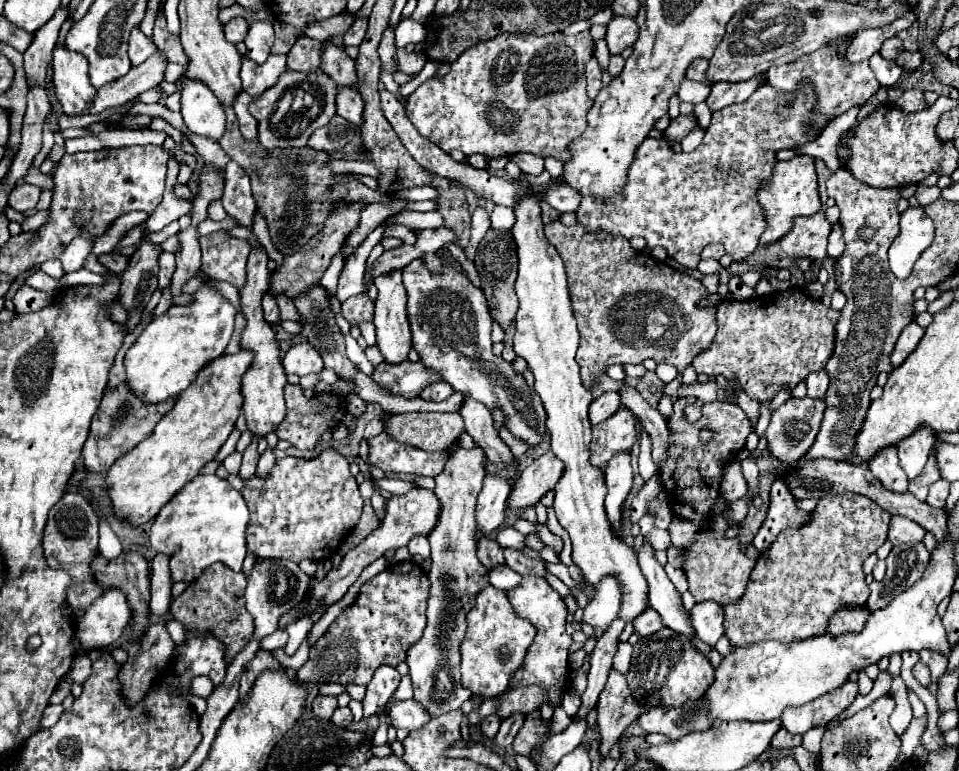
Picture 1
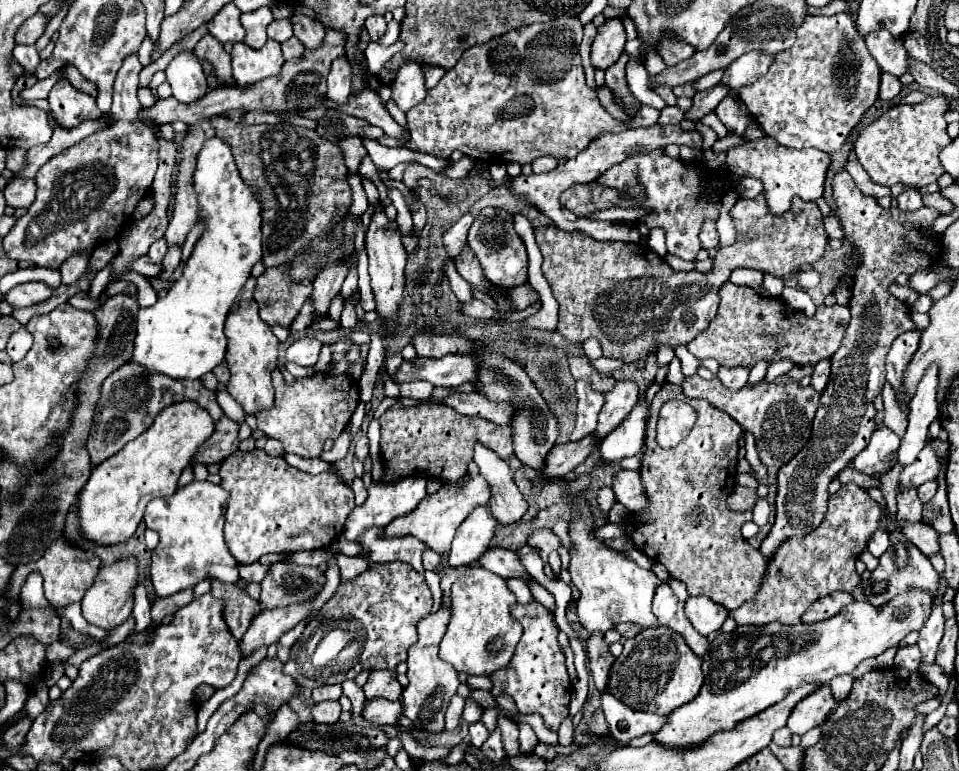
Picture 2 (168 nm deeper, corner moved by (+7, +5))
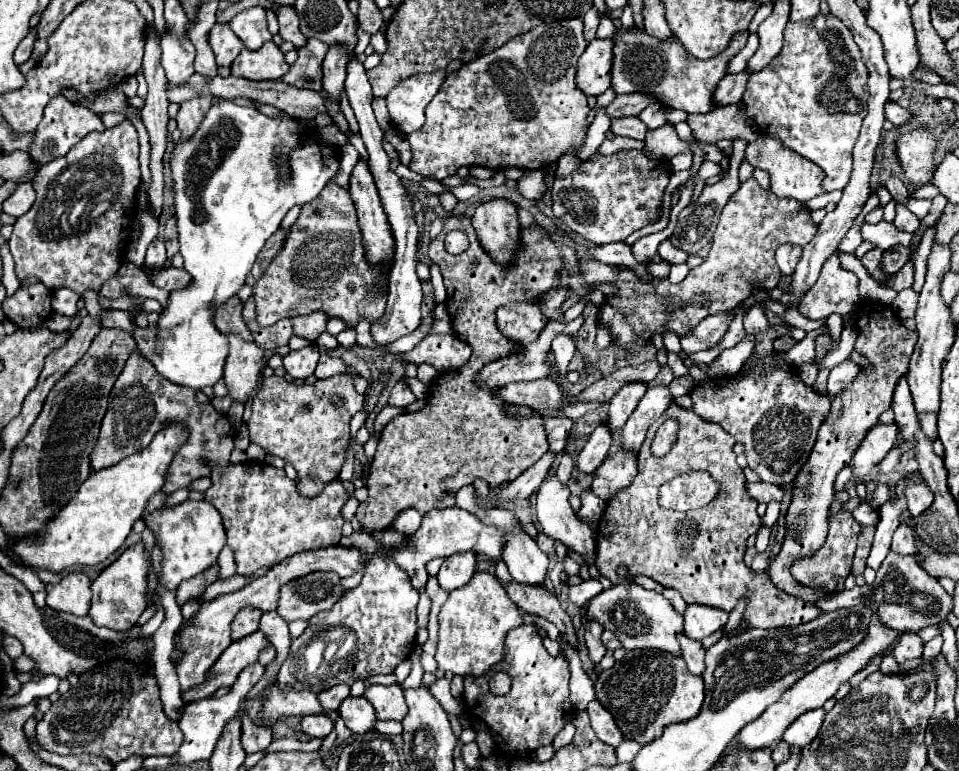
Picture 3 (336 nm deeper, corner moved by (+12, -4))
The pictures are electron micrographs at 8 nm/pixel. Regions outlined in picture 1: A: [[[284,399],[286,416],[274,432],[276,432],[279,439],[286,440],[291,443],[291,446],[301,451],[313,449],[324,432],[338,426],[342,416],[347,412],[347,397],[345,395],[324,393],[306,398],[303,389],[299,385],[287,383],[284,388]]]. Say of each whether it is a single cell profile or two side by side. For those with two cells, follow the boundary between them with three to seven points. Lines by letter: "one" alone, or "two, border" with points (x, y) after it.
A: one

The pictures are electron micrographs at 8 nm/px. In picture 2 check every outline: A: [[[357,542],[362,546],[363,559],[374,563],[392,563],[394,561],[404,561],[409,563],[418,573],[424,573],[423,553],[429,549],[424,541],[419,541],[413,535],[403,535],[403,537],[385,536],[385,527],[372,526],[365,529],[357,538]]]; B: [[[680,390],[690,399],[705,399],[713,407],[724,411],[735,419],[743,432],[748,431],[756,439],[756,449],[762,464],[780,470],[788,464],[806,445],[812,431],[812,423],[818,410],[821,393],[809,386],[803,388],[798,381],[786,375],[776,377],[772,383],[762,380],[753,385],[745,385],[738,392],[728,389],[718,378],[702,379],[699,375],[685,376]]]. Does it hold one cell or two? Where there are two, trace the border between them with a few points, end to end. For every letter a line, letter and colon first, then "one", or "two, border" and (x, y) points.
A: one
B: one

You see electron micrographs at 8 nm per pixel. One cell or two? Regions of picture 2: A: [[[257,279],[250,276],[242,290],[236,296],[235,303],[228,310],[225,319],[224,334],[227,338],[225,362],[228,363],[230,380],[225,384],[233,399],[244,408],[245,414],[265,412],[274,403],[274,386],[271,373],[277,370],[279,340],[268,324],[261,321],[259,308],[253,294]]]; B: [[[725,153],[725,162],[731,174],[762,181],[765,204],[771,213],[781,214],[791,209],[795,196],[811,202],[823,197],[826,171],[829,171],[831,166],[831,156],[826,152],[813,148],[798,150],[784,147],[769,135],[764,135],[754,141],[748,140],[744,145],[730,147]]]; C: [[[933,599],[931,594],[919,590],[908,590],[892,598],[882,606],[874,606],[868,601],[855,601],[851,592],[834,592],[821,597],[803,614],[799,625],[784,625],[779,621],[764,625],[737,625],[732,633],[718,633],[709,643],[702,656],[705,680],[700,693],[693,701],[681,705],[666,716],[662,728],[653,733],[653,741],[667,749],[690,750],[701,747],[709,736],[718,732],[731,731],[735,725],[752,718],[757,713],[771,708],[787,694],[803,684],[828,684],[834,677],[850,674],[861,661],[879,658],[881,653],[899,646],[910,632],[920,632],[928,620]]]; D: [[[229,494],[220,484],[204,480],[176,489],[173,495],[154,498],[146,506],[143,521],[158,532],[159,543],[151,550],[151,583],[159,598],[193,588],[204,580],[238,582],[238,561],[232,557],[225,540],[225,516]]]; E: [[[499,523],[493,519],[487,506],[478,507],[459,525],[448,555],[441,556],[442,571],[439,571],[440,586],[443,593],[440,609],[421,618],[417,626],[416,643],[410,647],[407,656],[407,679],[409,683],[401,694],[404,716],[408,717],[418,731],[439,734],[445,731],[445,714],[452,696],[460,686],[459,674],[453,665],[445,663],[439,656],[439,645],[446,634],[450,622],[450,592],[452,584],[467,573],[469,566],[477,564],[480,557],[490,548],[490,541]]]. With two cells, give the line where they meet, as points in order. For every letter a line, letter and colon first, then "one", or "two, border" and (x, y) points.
A: one
B: one
C: two, border (854, 600), (827, 619), (810, 623), (801, 622)
D: one
E: two, border (446, 555), (446, 560), (451, 566), (468, 566)

